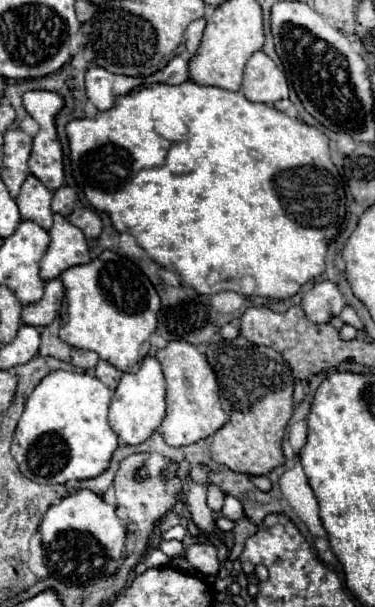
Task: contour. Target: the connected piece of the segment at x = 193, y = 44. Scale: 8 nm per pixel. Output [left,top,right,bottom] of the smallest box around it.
[185,20,205,56]

